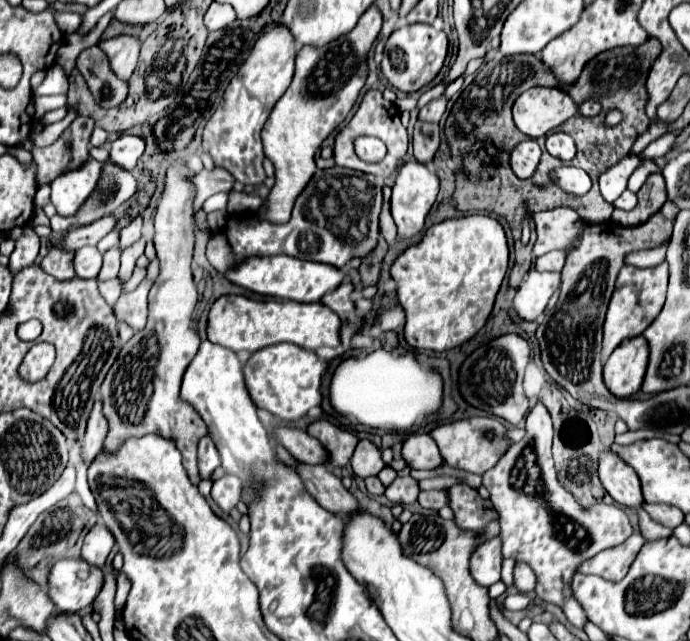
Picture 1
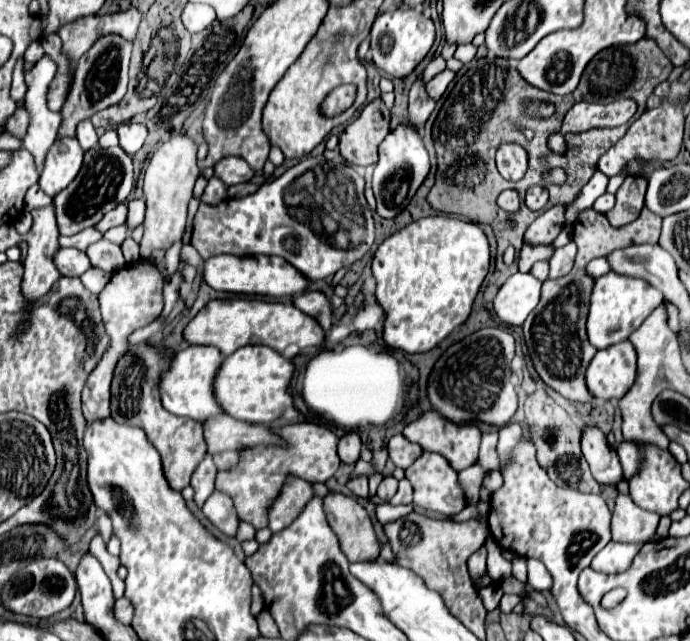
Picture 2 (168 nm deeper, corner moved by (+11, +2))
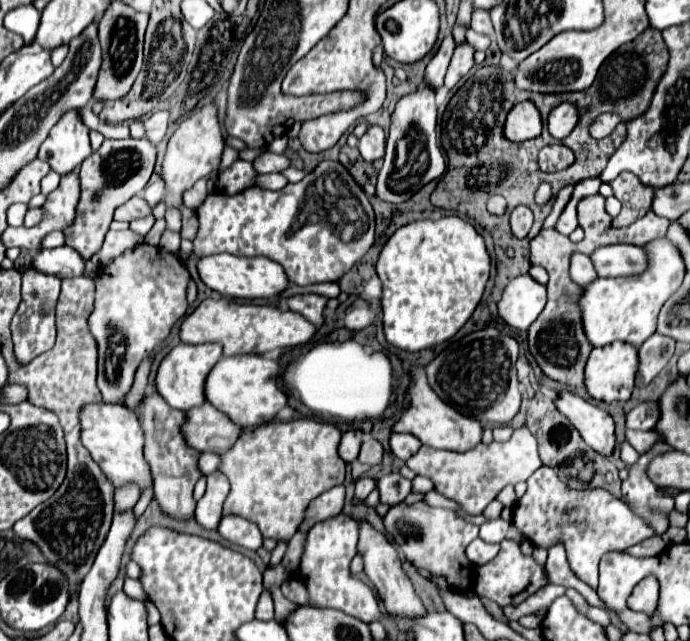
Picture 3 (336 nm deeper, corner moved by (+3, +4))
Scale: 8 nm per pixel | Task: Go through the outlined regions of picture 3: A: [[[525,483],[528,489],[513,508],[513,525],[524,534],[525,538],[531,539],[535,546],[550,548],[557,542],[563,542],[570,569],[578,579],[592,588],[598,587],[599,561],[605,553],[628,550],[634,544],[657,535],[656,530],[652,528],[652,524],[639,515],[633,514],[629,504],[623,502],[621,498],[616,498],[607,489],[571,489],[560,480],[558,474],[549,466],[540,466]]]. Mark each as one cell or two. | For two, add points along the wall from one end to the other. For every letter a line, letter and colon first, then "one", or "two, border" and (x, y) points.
A: one

